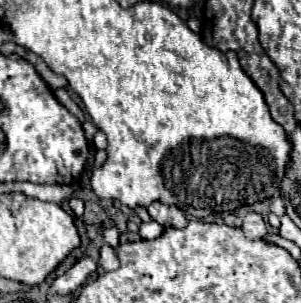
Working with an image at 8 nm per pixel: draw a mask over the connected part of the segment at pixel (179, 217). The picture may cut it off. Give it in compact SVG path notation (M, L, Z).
M152 201L148 205L148 213L154 221L158 221L162 227L176 227L176 229L182 229L188 225L188 219L186 215L176 207L176 205L164 205L160 201Z

